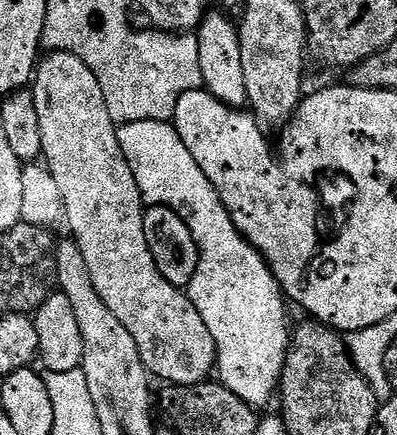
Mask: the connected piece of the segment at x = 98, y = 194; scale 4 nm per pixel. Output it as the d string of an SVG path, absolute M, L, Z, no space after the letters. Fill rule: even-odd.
M50 51L39 60L38 68L34 70L32 92L36 116L40 119L44 164L56 178L60 195L64 195L64 221L70 224L69 236L80 247L84 263L88 263L88 275L92 275L92 283L100 299L108 303L108 311L112 311L112 315L124 323L128 335L136 339L140 359L151 376L171 385L196 385L207 380L217 364L214 341L206 335L208 327L200 319L200 311L196 311L189 296L181 288L173 286L157 269L145 239L142 192L140 187L136 187L136 179L132 175L132 167L128 167L128 159L124 159L124 151L120 151L118 126L114 124L112 115L108 115L108 103L96 75L92 75L84 59L71 53ZM197 345L206 353L186 353L186 348L194 349Z

